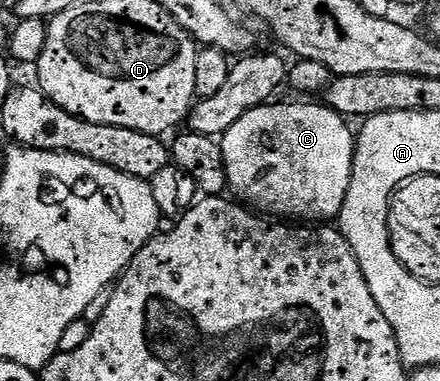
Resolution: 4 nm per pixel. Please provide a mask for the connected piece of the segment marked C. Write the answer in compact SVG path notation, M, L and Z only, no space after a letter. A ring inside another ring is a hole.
M276 103L250 110L224 133L222 147L231 191L241 192L249 205L257 204L252 206L265 208L260 210L276 218L321 216L321 221L328 222L331 216L339 217L356 153L349 121L331 110L284 112Z

